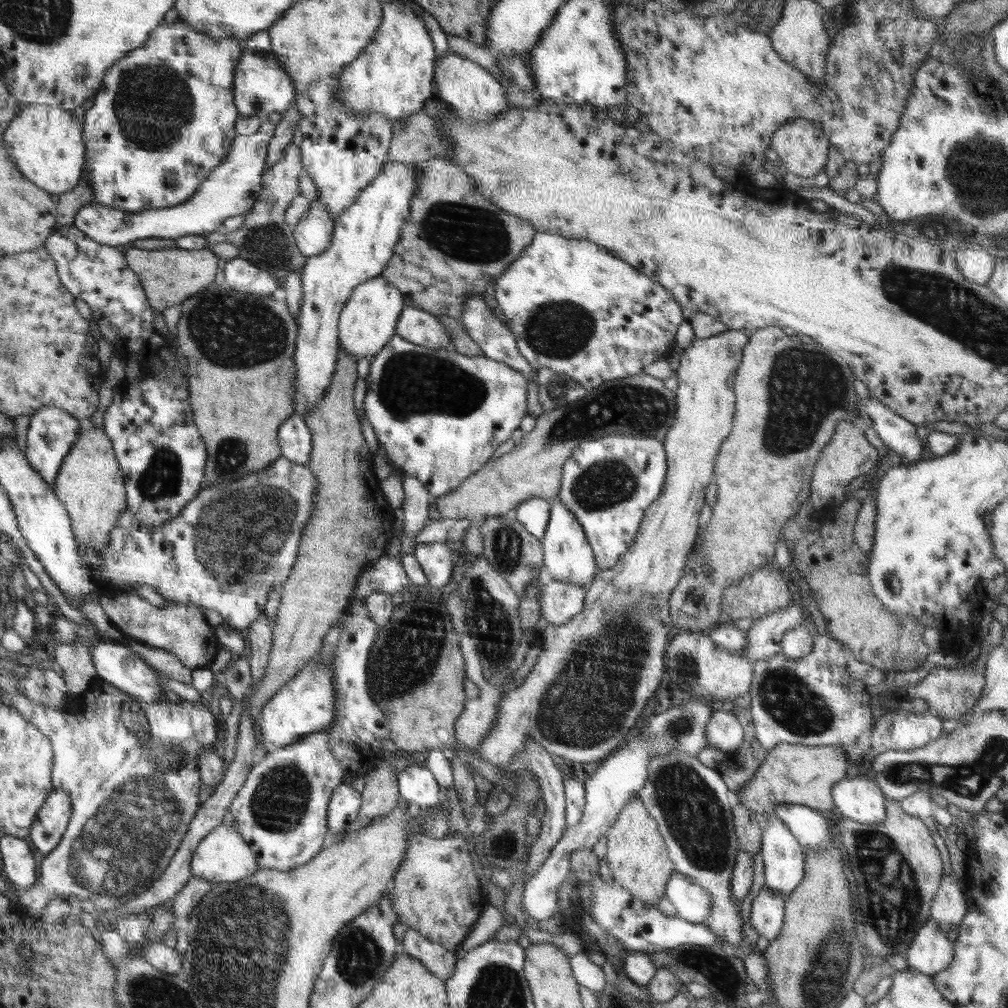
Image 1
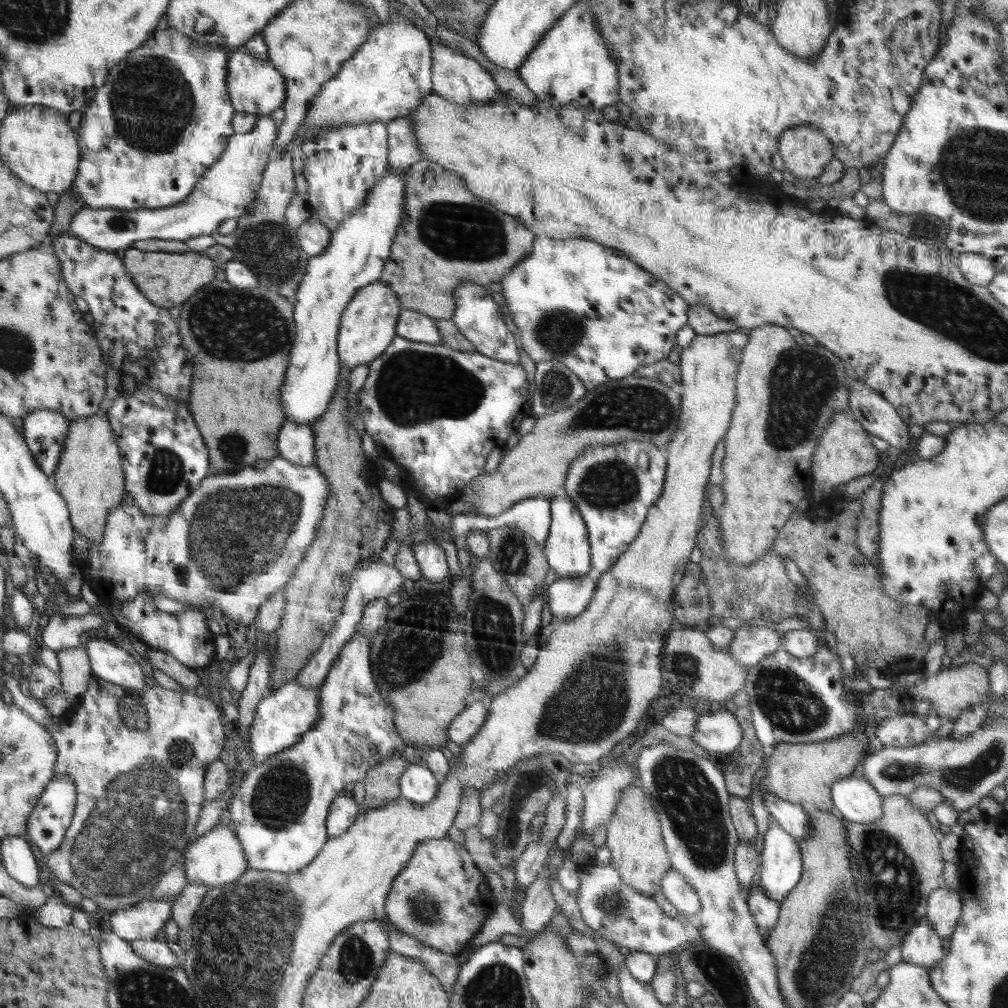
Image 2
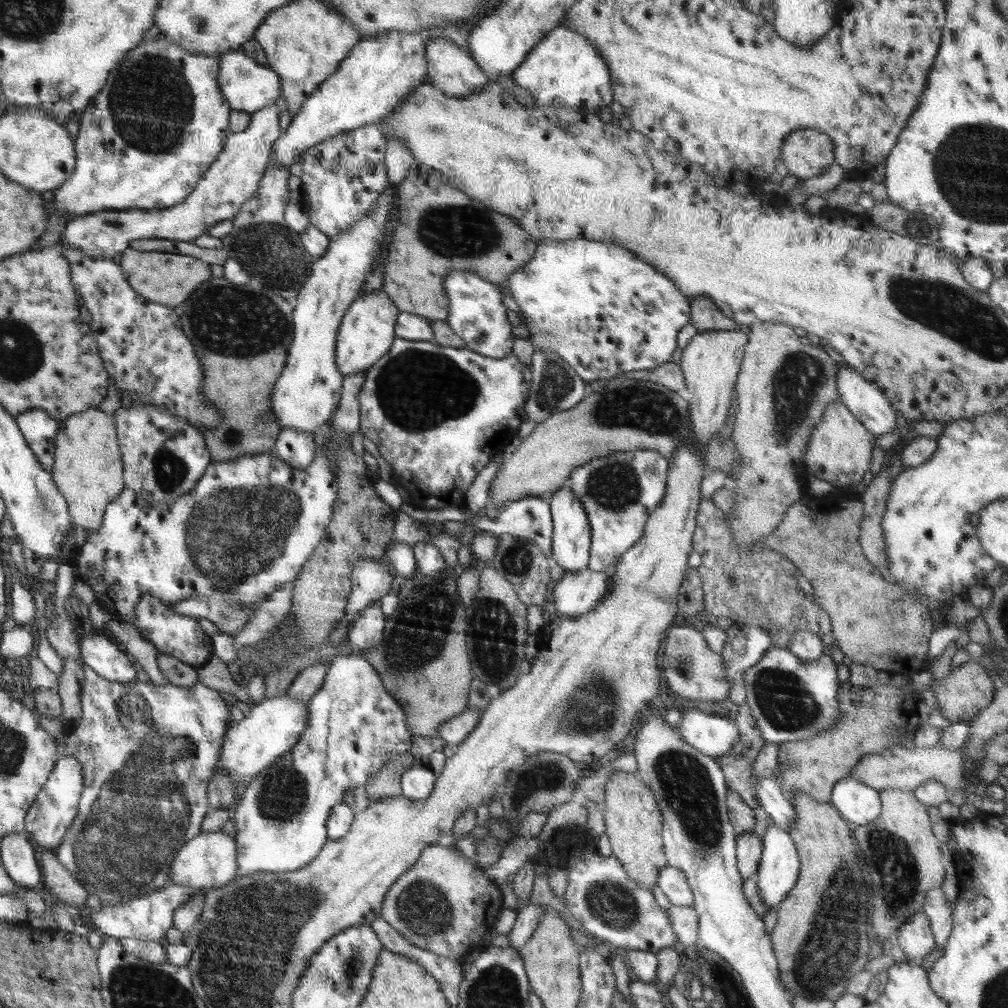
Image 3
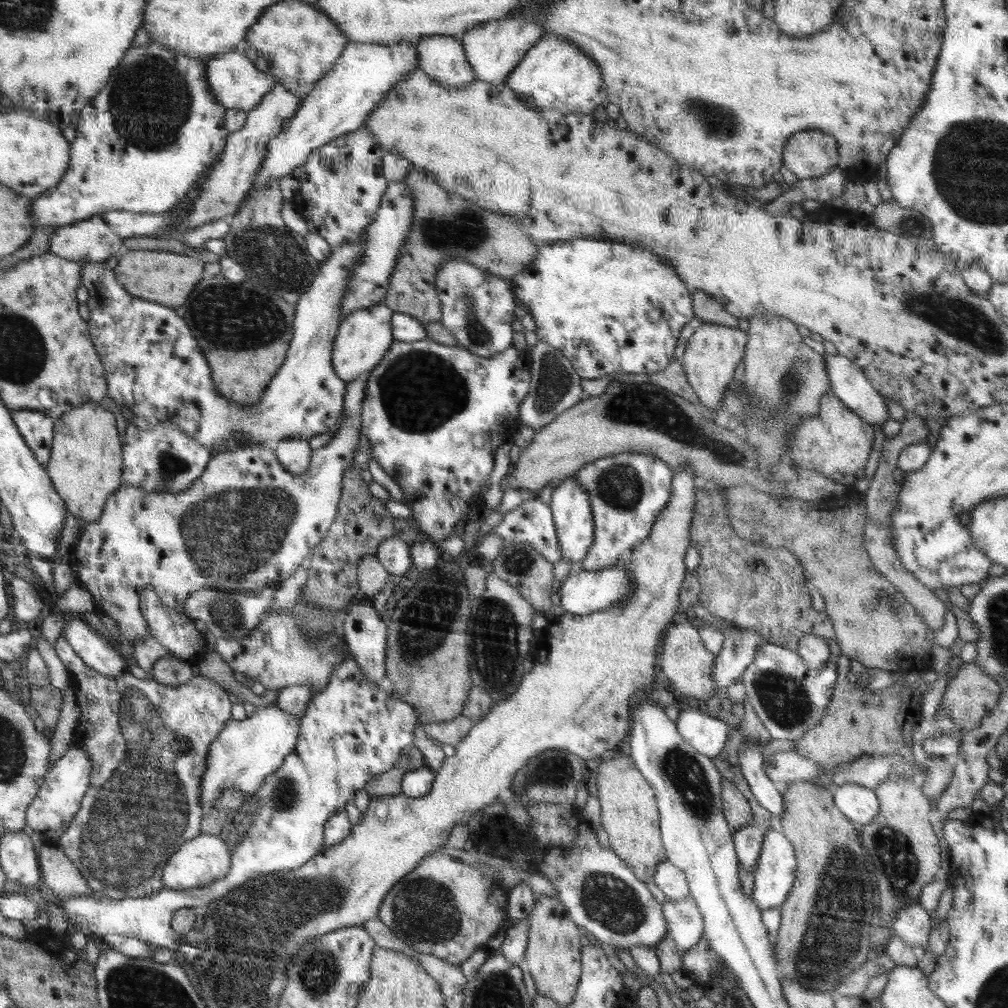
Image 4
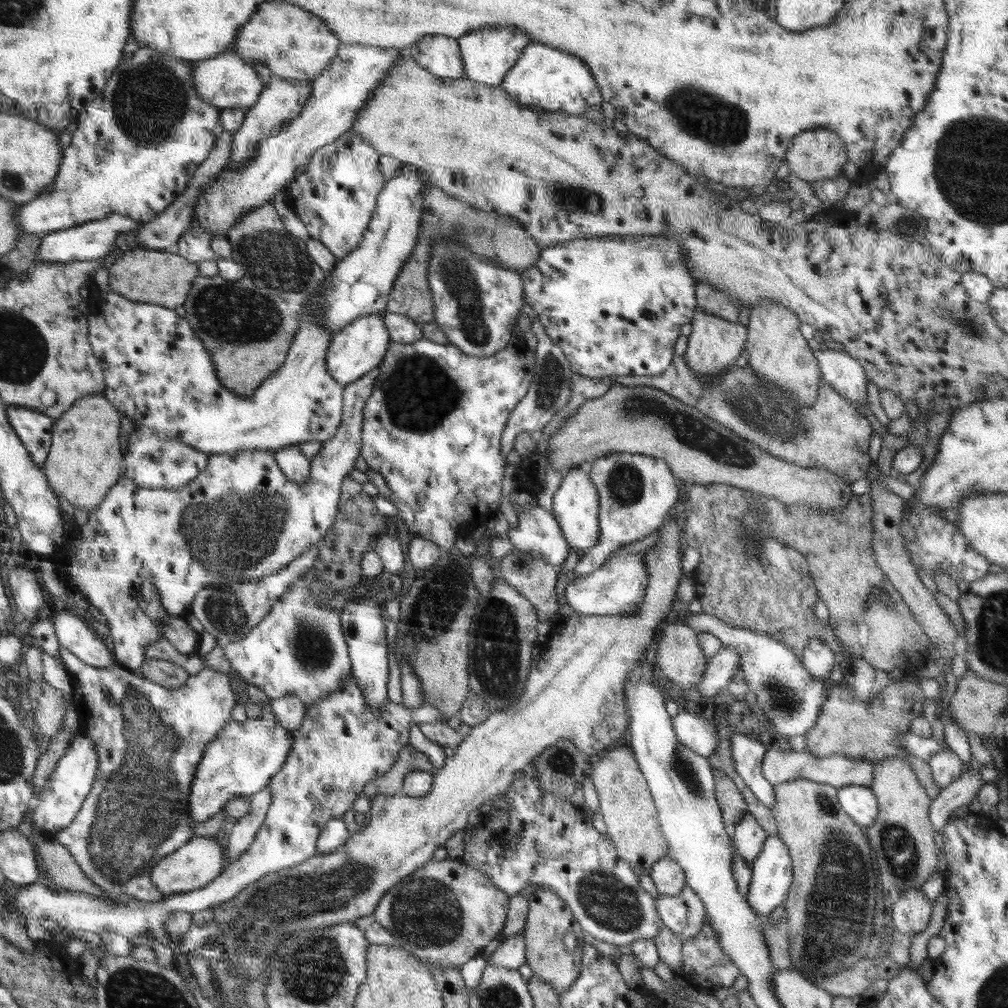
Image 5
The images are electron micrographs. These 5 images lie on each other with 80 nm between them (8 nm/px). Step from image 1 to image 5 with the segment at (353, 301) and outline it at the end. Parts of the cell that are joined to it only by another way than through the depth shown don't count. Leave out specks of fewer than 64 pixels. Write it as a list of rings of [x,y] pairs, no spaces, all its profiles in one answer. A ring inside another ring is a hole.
[[[379,312],[379,314],[370,316],[360,316],[348,327],[344,327],[343,330],[332,336],[327,352],[327,371],[344,388],[383,362],[392,341],[390,333],[387,331],[387,325],[383,321],[383,314],[384,312]]]

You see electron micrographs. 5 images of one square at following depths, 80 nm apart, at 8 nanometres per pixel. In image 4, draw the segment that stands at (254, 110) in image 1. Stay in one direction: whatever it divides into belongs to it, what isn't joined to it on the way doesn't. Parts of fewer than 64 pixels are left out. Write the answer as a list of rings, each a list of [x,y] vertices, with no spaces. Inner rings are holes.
[[[241,48],[224,55],[211,57],[207,60],[207,64],[211,92],[218,97],[219,103],[224,105],[226,109],[236,108],[251,111],[264,100],[264,96],[274,90],[274,86],[278,82],[270,71],[264,72],[256,69]]]

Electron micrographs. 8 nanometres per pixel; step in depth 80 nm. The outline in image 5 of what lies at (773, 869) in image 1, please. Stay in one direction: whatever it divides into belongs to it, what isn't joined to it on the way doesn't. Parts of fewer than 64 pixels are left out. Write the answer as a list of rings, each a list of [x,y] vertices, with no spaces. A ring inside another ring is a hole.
[[[777,834],[774,836],[768,835],[760,854],[756,857],[756,860],[752,861],[750,866],[752,882],[750,882],[746,901],[756,911],[758,918],[760,916],[768,917],[774,909],[784,904],[792,885],[792,861],[788,847],[782,842],[781,838],[778,838]]]

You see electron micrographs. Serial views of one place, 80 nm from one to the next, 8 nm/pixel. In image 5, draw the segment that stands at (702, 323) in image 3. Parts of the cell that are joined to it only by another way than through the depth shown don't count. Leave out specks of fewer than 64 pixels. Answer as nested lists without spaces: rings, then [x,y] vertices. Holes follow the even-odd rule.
[[[698,283],[695,288],[697,309],[724,320],[738,322],[739,306],[710,283]]]

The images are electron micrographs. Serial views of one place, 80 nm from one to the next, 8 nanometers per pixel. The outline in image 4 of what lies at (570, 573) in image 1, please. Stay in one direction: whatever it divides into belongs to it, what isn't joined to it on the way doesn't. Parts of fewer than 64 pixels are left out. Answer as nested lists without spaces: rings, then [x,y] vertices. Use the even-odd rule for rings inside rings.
[[[573,477],[563,480],[552,493],[551,511],[563,559],[571,563],[572,569],[577,569],[594,542],[594,520],[588,493]]]

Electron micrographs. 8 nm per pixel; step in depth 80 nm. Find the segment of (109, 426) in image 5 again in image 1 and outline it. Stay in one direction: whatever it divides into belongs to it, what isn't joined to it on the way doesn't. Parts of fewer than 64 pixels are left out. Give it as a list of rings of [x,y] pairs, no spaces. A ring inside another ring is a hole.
[[[84,422],[79,430],[80,438],[68,452],[63,467],[55,480],[55,492],[71,513],[72,529],[76,540],[95,550],[107,547],[112,532],[120,520],[120,512],[127,507],[126,482],[122,482],[119,462],[115,457],[114,444],[104,432],[91,422]]]

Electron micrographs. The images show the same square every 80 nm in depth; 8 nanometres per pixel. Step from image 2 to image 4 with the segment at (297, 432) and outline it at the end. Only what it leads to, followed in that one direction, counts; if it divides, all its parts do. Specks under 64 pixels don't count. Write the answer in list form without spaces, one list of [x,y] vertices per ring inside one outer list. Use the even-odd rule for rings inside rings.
[[[291,436],[281,440],[276,446],[276,457],[283,464],[283,468],[294,476],[300,476],[310,467],[311,456],[314,452],[309,442],[310,439]]]

